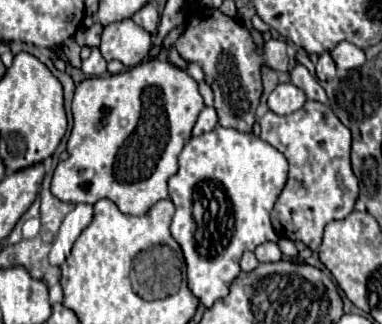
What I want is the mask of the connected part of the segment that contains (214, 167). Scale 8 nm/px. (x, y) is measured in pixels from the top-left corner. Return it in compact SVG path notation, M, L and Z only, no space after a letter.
M216 125L210 133L192 137L178 155L178 171L168 179L170 199L176 207L172 219L172 237L182 247L188 289L204 305L212 307L218 299L226 297L232 281L240 273L240 257L244 251L254 251L266 241L278 241L274 235L270 211L280 197L288 177L286 157L272 145L258 139L254 133L240 133L236 129L224 129Z

